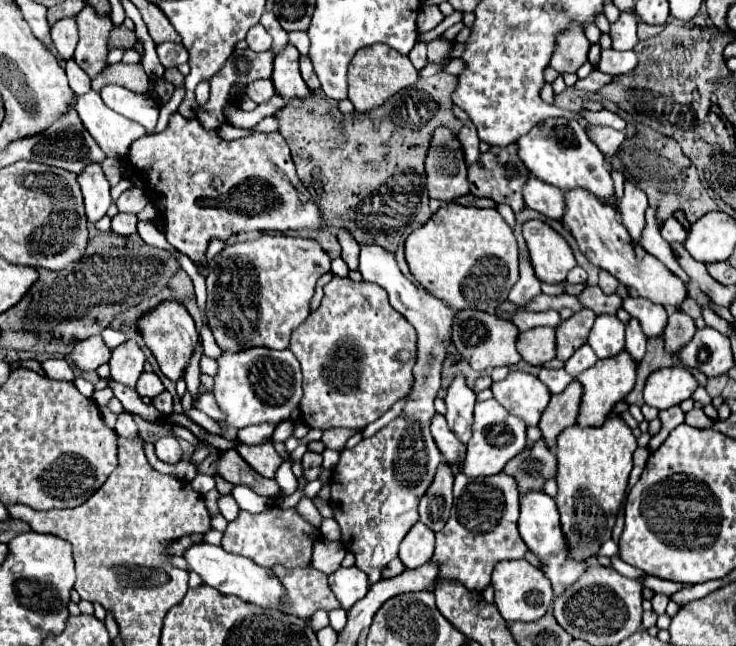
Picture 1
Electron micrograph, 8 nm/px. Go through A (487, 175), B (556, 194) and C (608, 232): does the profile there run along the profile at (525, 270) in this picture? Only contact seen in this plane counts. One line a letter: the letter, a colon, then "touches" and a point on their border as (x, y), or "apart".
A: apart
B: apart
C: apart

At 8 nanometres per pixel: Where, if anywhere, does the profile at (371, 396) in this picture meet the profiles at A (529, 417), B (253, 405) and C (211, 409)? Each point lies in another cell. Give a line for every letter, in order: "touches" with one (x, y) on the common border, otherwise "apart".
A: apart
B: touches (300, 372)
C: apart

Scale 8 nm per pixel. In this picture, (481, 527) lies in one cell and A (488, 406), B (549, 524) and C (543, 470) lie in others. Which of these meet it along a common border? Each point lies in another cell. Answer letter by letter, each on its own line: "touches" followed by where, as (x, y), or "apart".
A: touches (479, 476)
B: touches (517, 525)
C: touches (514, 478)

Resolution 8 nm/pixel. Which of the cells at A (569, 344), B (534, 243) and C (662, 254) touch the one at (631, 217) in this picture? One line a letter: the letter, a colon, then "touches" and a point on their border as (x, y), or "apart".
A: apart
B: apart
C: touches (644, 223)

